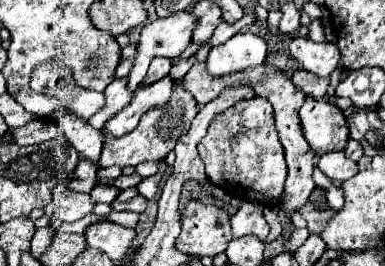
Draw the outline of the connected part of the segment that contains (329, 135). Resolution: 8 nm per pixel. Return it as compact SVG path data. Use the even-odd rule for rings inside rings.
M306 98L300 108L300 126L306 142L322 156L332 150L344 150L348 144L348 124L342 110L326 98Z

